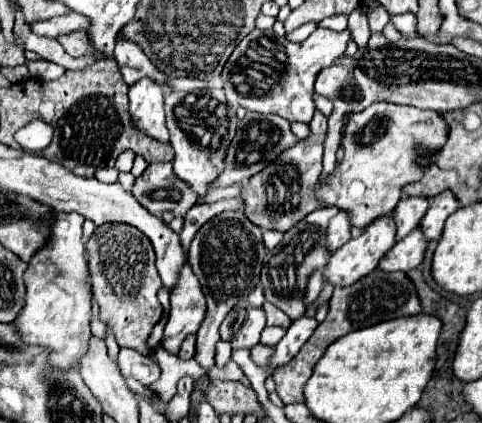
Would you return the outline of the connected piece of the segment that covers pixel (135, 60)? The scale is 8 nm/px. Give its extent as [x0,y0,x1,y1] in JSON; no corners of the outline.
[114,40,168,86]

